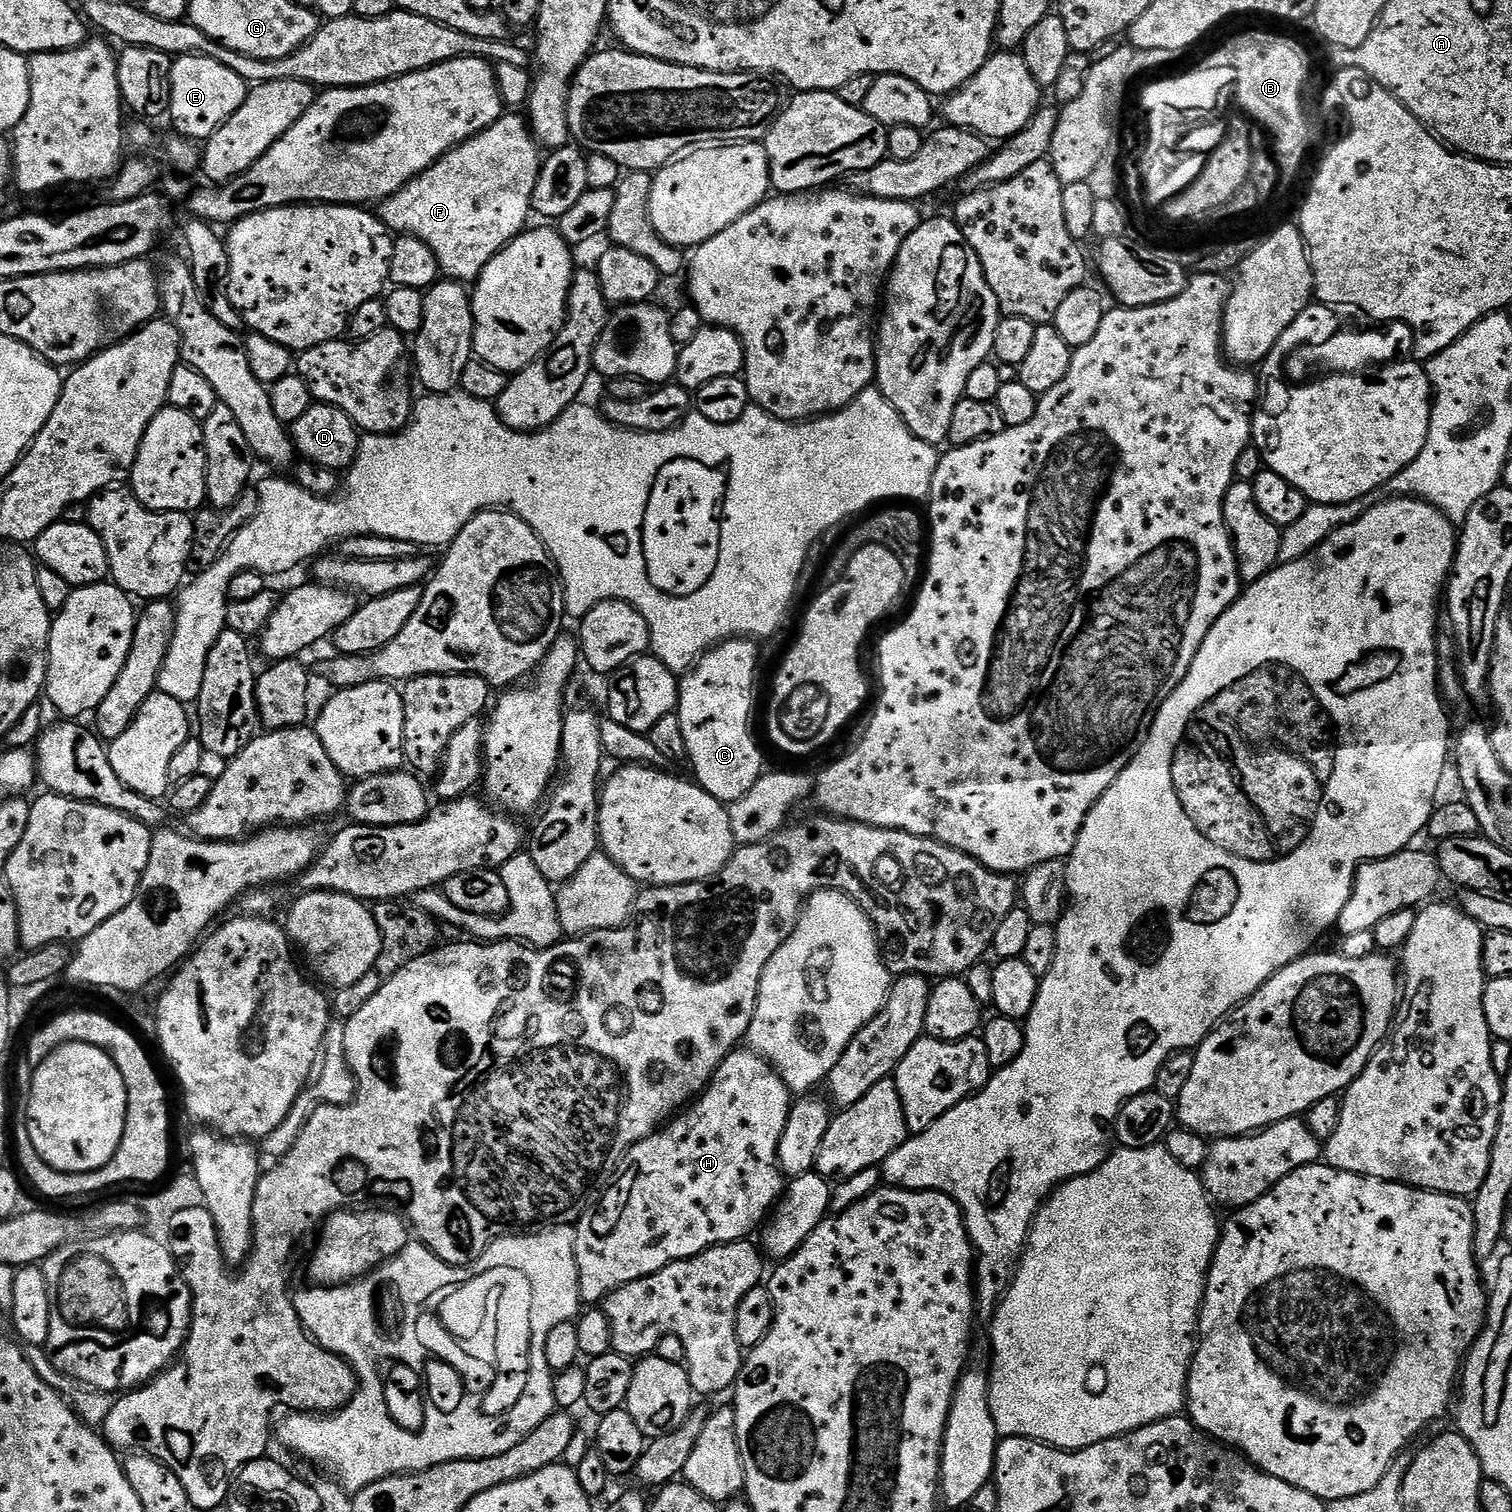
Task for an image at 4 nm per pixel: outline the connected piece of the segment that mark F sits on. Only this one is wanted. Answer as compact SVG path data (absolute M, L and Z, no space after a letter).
M505 114L486 130L437 158L425 172L398 190L398 194L381 200L378 205L380 221L393 233L407 234L426 242L426 246L434 250L440 271L447 279L475 282L480 279L485 266L515 236L525 231L541 163L542 148L536 143L527 119L520 114Z

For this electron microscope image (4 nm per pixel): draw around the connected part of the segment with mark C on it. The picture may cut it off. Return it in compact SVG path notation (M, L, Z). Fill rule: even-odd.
M752 638L725 640L701 656L679 681L678 715L686 738L687 763L692 764L691 775L695 783L725 806L748 793L766 768L764 756L752 737L756 644L757 641Z

